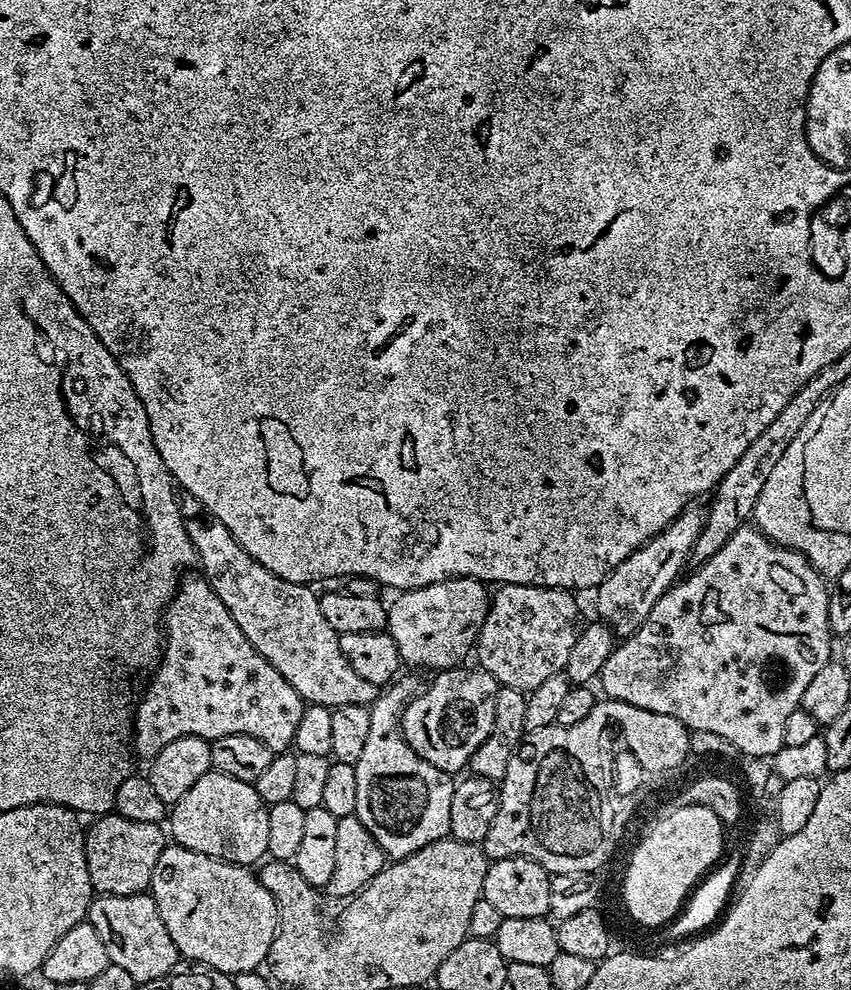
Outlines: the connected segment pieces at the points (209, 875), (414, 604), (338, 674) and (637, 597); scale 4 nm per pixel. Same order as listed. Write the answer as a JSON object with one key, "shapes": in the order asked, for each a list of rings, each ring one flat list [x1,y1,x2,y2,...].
{"shapes":[[[179,846,165,847,154,866,150,895,158,908,158,914,174,942,174,946,186,961,197,960,197,965,212,972,237,974,255,973,267,961,272,940,276,937,276,897,260,880,259,875,243,864,229,864,201,852]],[[457,576,451,580,440,580,436,584,427,584,421,588,409,588,401,591,393,604,387,605,389,636,392,636,400,650,400,659,405,665,417,664,420,668,443,670,455,668,464,655,471,653,476,646,482,626,486,622,490,605,490,592,484,589,485,581,470,576]],[[207,514,199,515,184,516,184,532,192,543,194,556,200,559,199,571,214,590,214,594,222,598,226,610,230,610,234,622,238,622,238,626,250,643,280,671,290,682,290,686,294,686,294,690,298,690,301,701,308,704,323,704,325,708,331,709,343,704,371,705,378,695,377,685,362,678,362,674,358,674,342,654,340,636,332,629,330,622,326,622,326,614,322,614,320,596,315,592,315,587,295,584,266,570,266,566,262,566,257,560,250,558,246,550,242,550,240,543,218,518]],[[673,522,663,528,657,536,647,540,640,548,636,548,618,567,612,569,598,585,600,593,596,596,599,614,608,624,618,625,620,616,624,620,647,620,650,610,664,597,664,593,681,579,680,571,684,563,689,563,694,542,698,542,698,531,692,530,683,540,680,537,679,523]]]}

